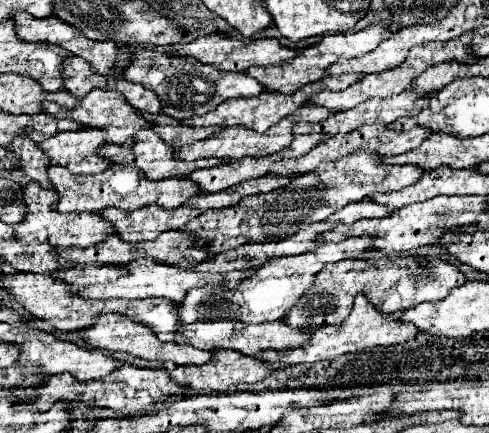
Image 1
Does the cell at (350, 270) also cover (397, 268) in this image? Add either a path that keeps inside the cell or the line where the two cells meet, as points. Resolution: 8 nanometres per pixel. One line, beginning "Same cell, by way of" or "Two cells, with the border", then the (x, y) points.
Same cell, by way of (355, 274)

